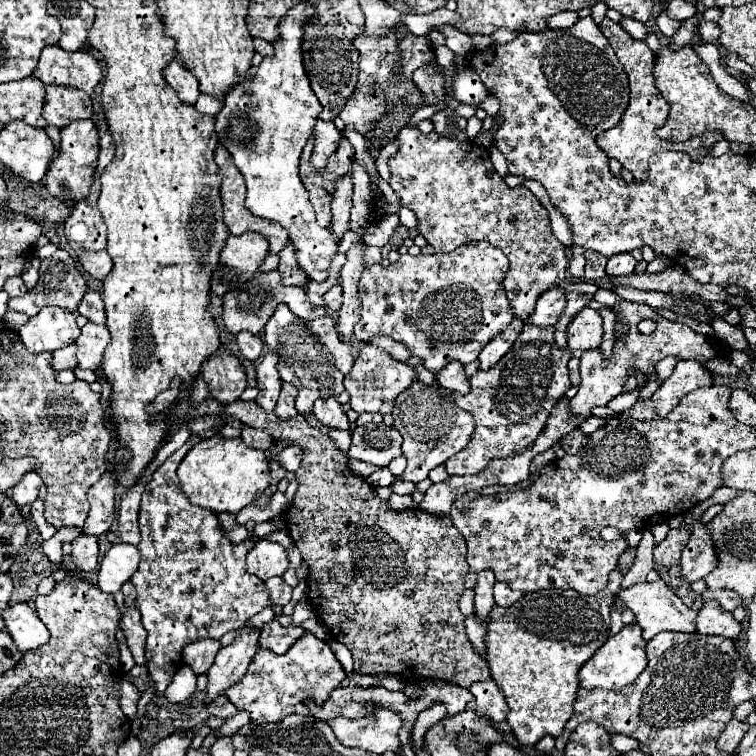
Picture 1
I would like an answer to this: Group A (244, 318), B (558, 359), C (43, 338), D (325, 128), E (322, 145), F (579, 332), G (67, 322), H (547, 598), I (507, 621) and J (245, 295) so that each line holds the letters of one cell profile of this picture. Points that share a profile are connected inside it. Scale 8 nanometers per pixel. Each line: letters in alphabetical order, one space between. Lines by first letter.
A J
B
C G
D E
F
H I

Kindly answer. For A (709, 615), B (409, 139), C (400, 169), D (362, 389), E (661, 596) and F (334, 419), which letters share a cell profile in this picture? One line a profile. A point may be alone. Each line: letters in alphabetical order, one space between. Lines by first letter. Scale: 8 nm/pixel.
A
B C
D
E
F

